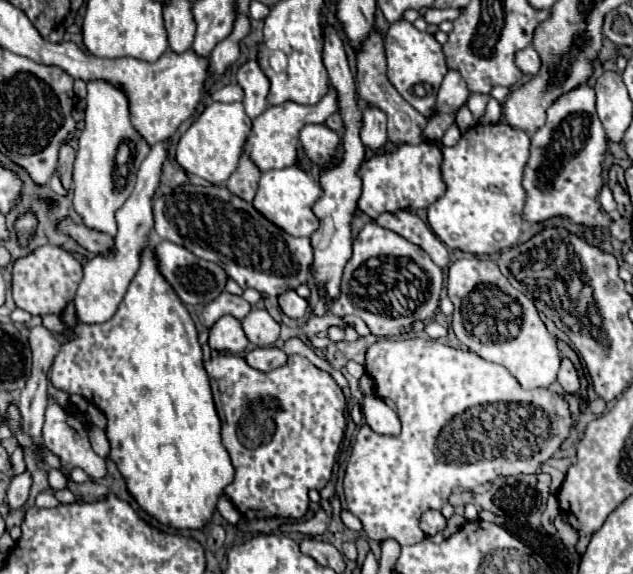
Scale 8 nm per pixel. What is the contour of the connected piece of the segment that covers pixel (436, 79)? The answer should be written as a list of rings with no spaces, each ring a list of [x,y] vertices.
[[[401,20],[389,26],[385,34],[385,50],[387,50],[387,76],[395,86],[395,90],[423,116],[431,116],[439,84],[447,74],[441,44],[435,40],[433,34],[419,32],[413,24]]]

